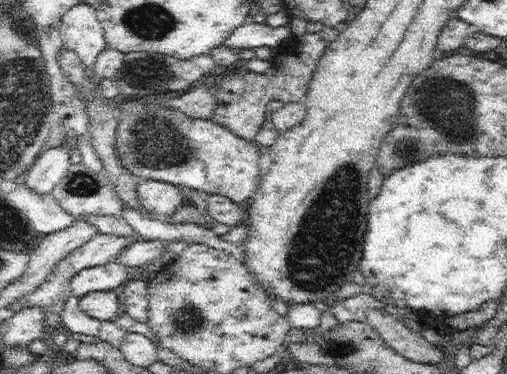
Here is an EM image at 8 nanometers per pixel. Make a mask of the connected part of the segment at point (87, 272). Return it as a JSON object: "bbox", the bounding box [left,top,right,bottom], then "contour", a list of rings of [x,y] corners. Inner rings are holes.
{"bbox":[70,259,128,297],"contour":[[[115,259],[94,267],[79,271],[70,283],[70,290],[76,297],[82,297],[91,291],[108,291],[127,281],[128,266]]]}

